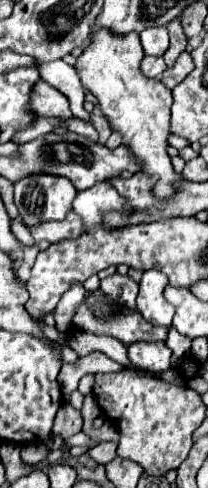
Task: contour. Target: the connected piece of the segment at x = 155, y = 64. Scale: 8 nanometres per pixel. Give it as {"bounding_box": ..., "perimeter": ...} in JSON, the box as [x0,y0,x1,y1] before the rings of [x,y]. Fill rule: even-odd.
{"bounding_box":[140,56,166,78],"perimeter":[[[144,56],[142,62],[140,62],[140,68],[142,68],[142,74],[144,74],[146,78],[160,78],[162,72],[166,70],[166,64],[164,64],[164,58]]]}

